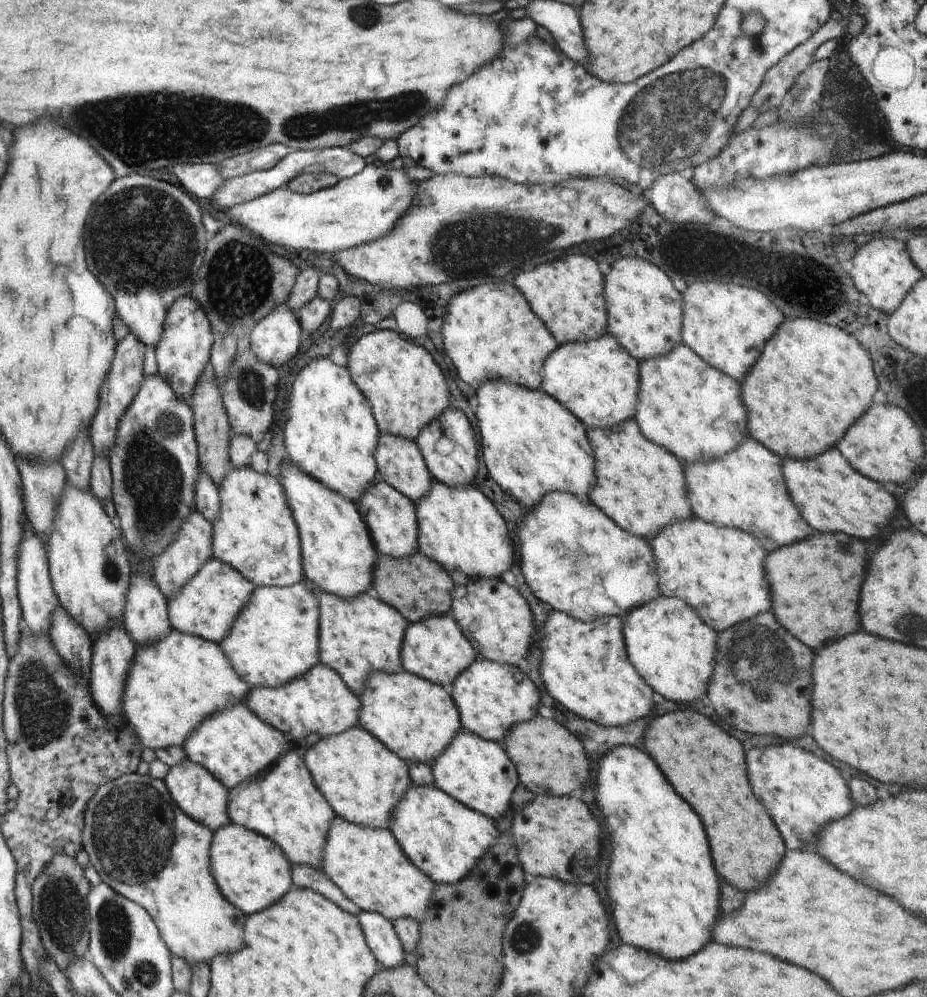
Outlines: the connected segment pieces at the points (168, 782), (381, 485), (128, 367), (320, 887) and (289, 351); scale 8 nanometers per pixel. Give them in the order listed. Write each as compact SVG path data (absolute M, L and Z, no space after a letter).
M184 758L183 764L170 767L170 771L164 777L163 782L182 812L188 814L190 818L198 820L206 828L210 828L212 833L222 826L232 823L228 818L228 812L226 812L226 808L228 808L228 789L218 782L206 768L191 762L188 758Z
M381 478L376 480L355 503L356 509L369 530L371 540L377 550L393 558L405 558L418 550L418 520L415 504Z
M128 332L120 340L120 343L116 344L116 351L110 365L110 370L108 370L108 376L104 378L104 384L100 386L98 410L89 428L95 457L98 454L102 454L102 456L110 458L110 448L115 444L116 428L120 423L120 418L126 412L126 408L134 401L140 389L140 384L144 380L142 362L144 362L144 344L140 343L138 336L134 332Z
M291 864L292 885L304 889L310 889L322 894L327 900L334 902L348 914L356 917L360 910L335 886L322 870L312 868L312 866L302 866L302 864Z
M288 304L276 306L250 332L250 349L258 360L278 369L284 366L300 346L301 325Z

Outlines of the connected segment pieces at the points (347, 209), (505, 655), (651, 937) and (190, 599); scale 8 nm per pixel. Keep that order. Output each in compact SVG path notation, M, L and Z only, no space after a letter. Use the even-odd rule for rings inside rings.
M368 160L363 170L352 177L340 179L334 187L329 189L323 189L313 194L297 194L281 187L249 202L232 206L226 212L228 212L230 220L248 228L254 235L258 234L258 237L264 242L271 242L282 248L290 248L291 251L309 250L334 256L336 252L374 242L374 240L382 238L384 234L392 232L394 224L400 220L400 216L404 216L404 212L408 212L408 208L412 206L414 200L416 200L415 181L410 180L401 165L389 166Z
M472 578L464 586L454 586L450 594L450 615L479 657L514 666L526 658L532 646L534 616L518 589L498 578Z
M614 746L612 750L608 750L602 758L600 758L600 770L596 776L597 788L596 802L600 806L600 810L604 812L606 824L610 828L612 834L612 864L608 870L608 894L610 900L614 904L613 915L616 918L617 930L620 938L624 944L634 946L635 948L642 948L648 952L654 952L666 960L684 960L696 952L700 952L700 948L704 948L706 944L712 944L712 928L718 920L718 916L722 916L720 909L720 886L718 886L718 876L712 864L712 856L710 856L710 846L706 840L706 832L704 826L698 818L698 814L694 814L694 810L672 790L670 782L664 777L664 774L659 770L659 767L652 761L652 758L644 751L634 746Z
M210 558L198 570L198 574L182 586L178 594L167 600L168 620L171 626L182 633L218 643L230 632L238 612L248 604L255 585L244 579L232 566Z

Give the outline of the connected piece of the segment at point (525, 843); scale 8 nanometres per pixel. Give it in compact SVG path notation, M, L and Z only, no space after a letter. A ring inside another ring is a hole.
M539 795L526 806L514 809L516 816L508 832L514 838L524 873L534 878L556 878L572 884L592 884L596 880L601 830L586 806L576 797Z

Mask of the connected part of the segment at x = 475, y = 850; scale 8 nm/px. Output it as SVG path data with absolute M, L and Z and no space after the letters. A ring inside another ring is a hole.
M412 783L410 788L406 790L404 798L396 804L389 832L392 832L392 836L398 842L400 850L404 852L406 858L434 883L455 884L462 880L466 874L472 872L472 868L478 864L478 860L496 842L496 836L500 836L495 823L492 818L480 814L476 810L466 808L464 804L460 804L435 785L417 786Z

